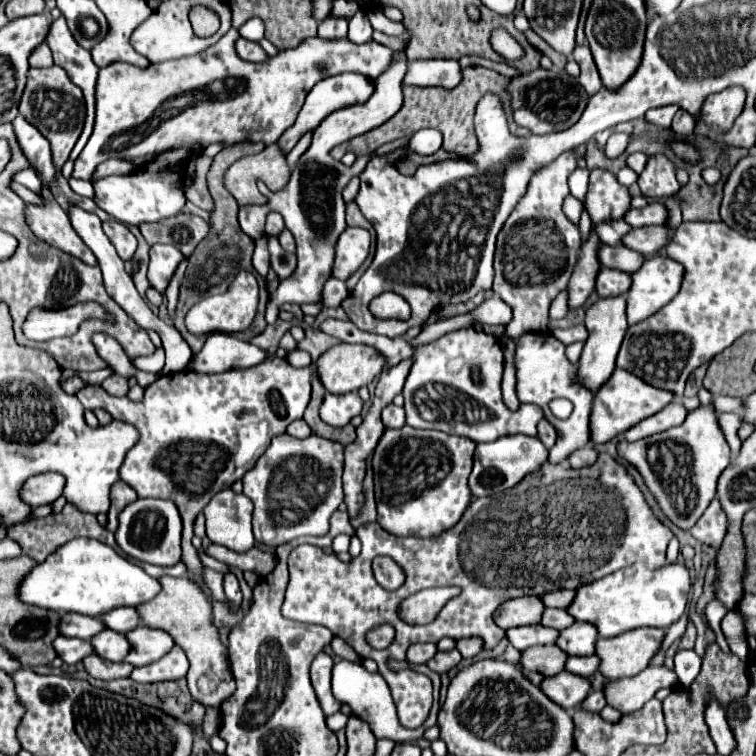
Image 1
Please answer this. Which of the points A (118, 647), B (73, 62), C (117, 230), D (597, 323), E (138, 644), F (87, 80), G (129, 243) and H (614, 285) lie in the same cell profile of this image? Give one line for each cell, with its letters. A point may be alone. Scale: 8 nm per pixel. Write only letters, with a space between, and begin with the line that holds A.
A
B F
C G
D
E
H

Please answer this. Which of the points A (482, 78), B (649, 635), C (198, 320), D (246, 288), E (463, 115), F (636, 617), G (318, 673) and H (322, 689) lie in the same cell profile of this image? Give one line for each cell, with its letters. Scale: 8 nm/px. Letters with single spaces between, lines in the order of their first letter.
A E
B
C D
F
G H

